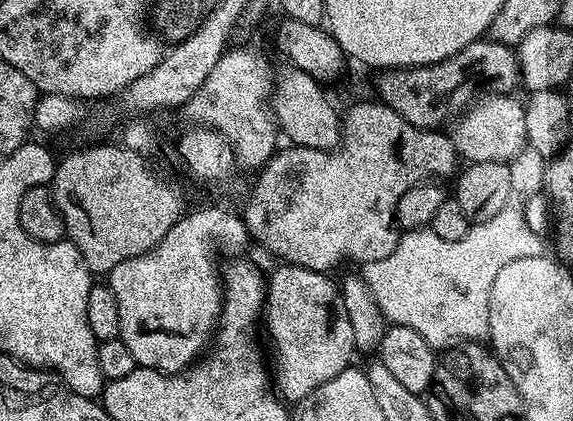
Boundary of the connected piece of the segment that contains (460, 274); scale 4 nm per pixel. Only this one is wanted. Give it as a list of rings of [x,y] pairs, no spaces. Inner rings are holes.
[[[514,195],[514,199],[510,199],[510,207],[500,209],[500,213],[491,219],[475,222],[468,233],[460,237],[460,241],[444,241],[436,237],[429,226],[403,230],[398,236],[396,249],[392,249],[388,257],[361,264],[360,279],[366,284],[372,301],[387,324],[414,329],[431,347],[445,349],[463,341],[482,341],[490,333],[488,305],[490,295],[496,289],[500,269],[520,257],[536,257],[540,254],[538,235],[533,229],[530,219],[522,223],[522,195]]]

